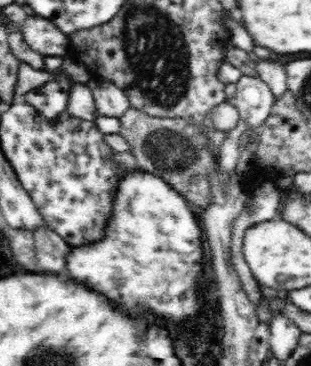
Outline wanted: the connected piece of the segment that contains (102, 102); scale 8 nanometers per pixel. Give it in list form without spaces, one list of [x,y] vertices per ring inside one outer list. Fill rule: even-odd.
[[[94,76],[85,83],[92,91],[95,109],[99,117],[120,117],[130,108],[128,95],[113,83],[96,79]]]

